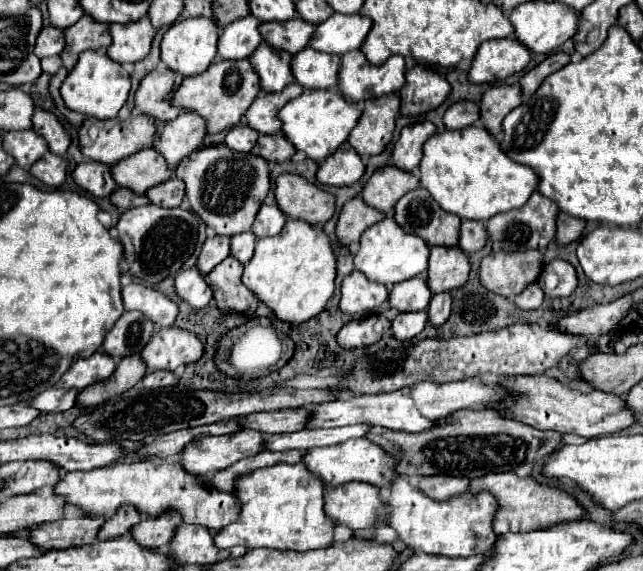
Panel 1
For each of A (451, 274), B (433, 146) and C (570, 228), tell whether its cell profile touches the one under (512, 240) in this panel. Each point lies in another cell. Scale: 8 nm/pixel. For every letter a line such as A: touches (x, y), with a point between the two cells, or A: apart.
A: apart
B: touches (513, 208)
C: touches (555, 226)

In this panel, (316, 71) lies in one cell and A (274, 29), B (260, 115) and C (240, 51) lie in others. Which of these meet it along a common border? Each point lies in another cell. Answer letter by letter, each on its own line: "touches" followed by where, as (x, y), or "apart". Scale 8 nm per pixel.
A: touches (299, 50)
B: touches (299, 84)
C: apart

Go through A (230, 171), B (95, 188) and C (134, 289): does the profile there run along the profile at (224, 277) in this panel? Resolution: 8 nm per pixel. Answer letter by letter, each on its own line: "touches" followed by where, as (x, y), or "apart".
A: apart
B: apart
C: apart

